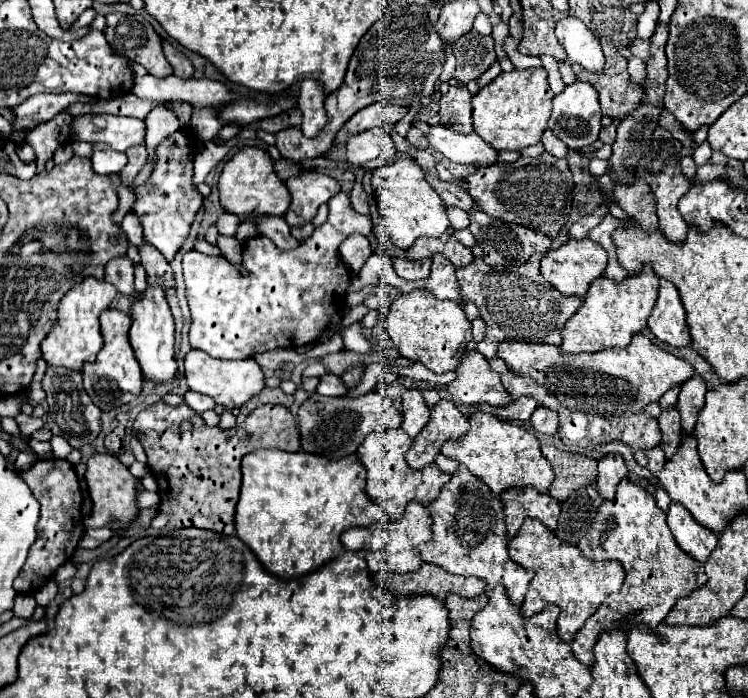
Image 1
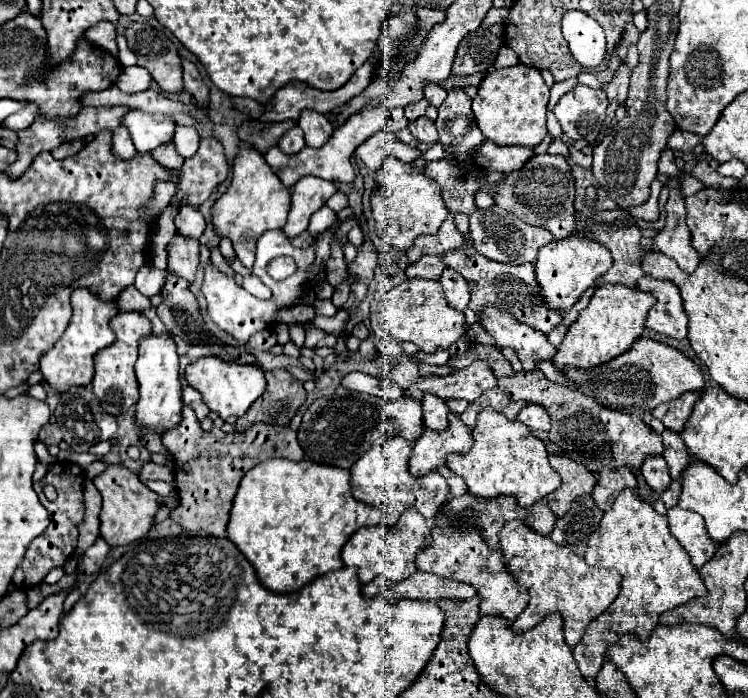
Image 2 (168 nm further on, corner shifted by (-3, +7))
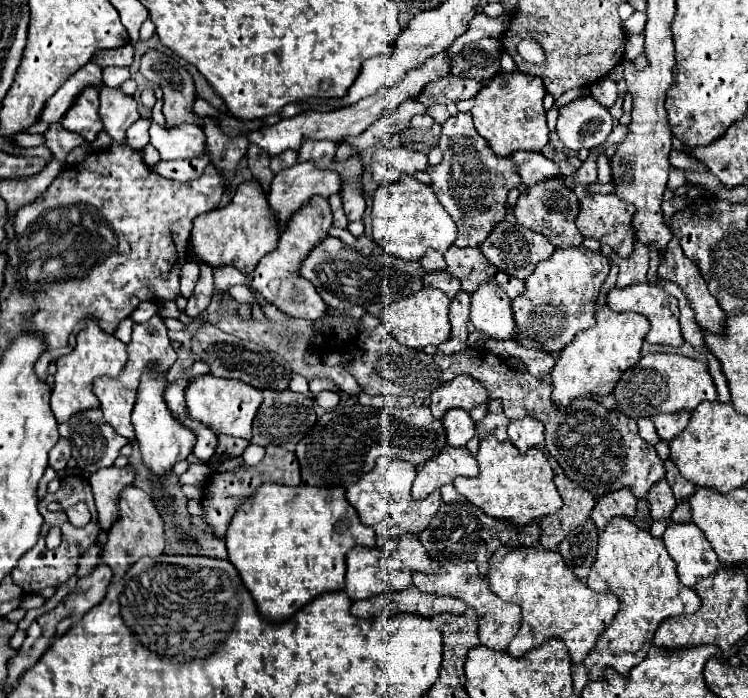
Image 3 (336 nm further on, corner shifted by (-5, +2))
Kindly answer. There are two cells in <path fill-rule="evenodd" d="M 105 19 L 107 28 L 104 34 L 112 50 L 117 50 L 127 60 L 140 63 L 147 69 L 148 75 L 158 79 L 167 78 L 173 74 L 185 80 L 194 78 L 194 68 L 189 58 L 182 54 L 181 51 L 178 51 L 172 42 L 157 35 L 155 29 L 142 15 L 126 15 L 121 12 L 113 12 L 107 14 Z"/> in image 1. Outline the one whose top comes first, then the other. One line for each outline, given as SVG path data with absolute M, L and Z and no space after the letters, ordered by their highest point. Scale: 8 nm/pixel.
M121 12L107 14L105 16L107 28L104 32L105 38L112 47L112 50L117 50L121 56L127 60L140 63L148 71L148 75L152 75L158 79L167 78L173 75L173 70L169 62L165 58L163 51L163 39L155 33L152 25L142 15L126 15Z
M163 39L162 48L165 58L169 62L169 65L171 65L173 74L176 77L180 77L185 80L194 78L194 68L192 62L188 57L186 57L186 55L182 54L181 51L178 51L176 46L168 40Z

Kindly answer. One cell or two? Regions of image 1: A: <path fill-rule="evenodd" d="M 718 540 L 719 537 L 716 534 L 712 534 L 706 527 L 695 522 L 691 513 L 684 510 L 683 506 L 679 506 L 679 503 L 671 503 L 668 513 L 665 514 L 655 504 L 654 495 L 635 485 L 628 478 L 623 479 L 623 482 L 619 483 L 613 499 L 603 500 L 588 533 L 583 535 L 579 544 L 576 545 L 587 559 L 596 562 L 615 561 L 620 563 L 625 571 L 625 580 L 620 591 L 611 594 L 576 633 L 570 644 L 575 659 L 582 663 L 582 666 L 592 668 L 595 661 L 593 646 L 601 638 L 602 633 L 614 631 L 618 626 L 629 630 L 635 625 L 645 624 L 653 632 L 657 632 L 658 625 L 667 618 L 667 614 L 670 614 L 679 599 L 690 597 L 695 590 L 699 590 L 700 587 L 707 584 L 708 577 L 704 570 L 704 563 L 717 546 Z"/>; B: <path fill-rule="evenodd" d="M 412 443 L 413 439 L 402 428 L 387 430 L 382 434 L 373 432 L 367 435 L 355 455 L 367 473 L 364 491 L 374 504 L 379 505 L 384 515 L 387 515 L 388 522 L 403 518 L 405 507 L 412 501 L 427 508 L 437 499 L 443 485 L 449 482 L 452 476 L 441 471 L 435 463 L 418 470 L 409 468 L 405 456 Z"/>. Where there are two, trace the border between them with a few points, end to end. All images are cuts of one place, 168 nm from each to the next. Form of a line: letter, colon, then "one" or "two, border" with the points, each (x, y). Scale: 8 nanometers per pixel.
A: two, border (666, 514), (665, 521), (674, 540), (689, 555), (703, 563)
B: one

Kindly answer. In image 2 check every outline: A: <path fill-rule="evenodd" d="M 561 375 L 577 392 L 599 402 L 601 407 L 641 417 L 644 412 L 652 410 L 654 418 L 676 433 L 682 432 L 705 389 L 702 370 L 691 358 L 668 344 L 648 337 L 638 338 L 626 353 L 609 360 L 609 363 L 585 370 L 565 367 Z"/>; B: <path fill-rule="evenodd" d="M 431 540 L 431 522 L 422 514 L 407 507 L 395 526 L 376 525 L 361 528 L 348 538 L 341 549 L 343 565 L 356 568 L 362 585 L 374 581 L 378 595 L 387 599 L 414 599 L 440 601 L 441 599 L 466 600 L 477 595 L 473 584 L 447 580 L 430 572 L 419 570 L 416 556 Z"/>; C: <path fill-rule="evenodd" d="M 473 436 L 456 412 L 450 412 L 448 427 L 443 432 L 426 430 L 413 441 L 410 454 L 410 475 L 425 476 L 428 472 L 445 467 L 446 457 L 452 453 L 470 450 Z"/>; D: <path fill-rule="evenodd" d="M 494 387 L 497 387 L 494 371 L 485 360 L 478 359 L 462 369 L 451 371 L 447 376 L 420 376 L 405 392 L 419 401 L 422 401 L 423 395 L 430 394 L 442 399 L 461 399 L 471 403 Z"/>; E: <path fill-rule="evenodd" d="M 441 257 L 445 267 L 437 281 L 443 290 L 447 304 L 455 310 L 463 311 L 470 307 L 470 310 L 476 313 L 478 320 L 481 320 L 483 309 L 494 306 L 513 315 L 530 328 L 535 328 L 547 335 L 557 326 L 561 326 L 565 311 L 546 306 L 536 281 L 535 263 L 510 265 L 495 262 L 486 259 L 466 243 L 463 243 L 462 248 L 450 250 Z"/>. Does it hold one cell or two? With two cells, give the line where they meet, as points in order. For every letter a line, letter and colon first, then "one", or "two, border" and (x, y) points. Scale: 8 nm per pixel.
A: two, border (703, 390), (684, 391), (676, 398), (660, 403), (653, 411)
B: two, border (418, 569), (400, 581), (393, 582), (384, 576), (377, 576), (374, 580)
C: one
D: one
E: two, border (445, 267), (452, 267), (466, 281), (470, 292), (469, 306)

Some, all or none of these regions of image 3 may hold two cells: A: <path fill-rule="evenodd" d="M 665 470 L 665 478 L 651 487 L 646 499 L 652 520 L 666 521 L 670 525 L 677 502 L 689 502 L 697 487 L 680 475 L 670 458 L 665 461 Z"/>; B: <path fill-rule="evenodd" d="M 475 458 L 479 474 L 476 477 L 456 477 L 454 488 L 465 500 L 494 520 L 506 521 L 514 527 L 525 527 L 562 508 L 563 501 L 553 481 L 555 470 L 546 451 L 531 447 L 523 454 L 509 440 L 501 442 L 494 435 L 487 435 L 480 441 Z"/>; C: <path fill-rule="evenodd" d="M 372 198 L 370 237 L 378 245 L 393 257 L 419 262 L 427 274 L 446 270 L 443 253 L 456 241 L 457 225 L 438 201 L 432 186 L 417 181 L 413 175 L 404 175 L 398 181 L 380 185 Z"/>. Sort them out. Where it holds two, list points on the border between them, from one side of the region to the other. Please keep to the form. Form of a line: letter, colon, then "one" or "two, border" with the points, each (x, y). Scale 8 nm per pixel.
A: two, border (665, 477), (671, 490), (676, 502)
B: one
C: two, border (442, 254), (438, 250), (430, 248), (419, 261)

